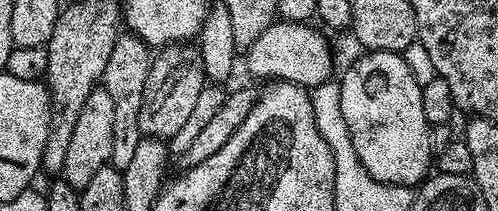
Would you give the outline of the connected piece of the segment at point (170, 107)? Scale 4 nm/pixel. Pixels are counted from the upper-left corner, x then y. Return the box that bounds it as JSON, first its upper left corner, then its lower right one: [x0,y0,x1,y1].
[139,44,207,140]

